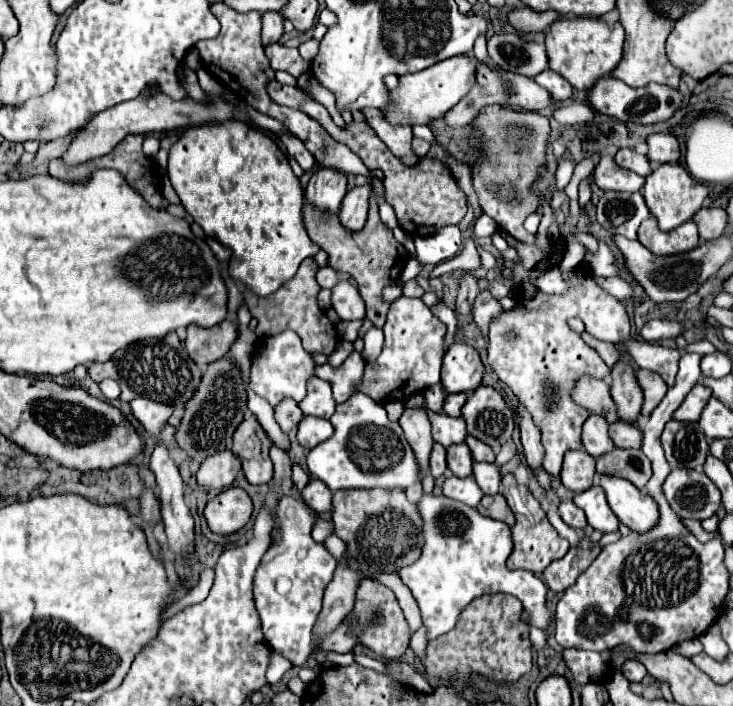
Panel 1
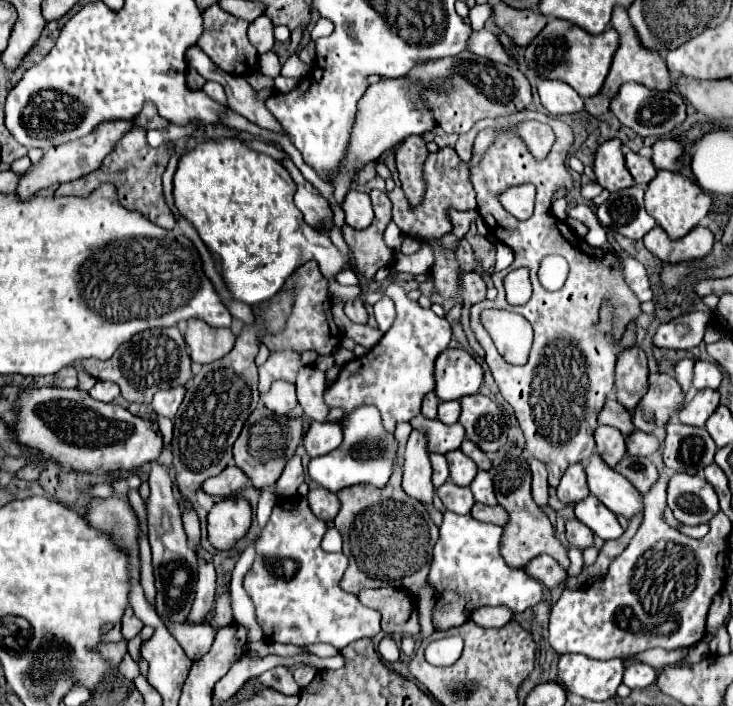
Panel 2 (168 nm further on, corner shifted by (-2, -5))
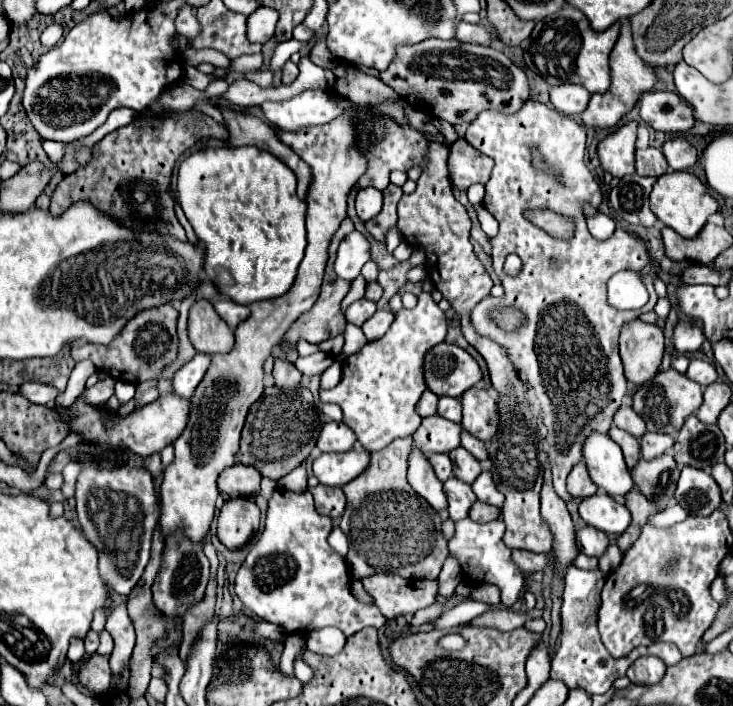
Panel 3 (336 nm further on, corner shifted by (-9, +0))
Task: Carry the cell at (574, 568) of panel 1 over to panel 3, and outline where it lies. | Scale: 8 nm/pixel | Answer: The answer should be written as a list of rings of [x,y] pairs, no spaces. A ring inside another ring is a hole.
[[[513,551],[513,561],[519,565],[523,573],[541,573],[549,565],[545,553],[531,553],[531,551]]]

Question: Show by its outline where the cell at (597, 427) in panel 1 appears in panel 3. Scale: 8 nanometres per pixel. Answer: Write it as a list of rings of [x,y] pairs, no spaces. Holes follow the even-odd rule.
[[[611,425],[611,429],[609,429],[607,435],[621,447],[625,463],[631,469],[641,459],[641,455],[639,455],[639,441],[633,435],[629,435],[627,431],[623,431],[623,429],[615,427],[615,425]]]

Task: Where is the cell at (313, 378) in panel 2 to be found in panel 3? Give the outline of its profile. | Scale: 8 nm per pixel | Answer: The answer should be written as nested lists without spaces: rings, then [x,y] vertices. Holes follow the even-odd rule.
[[[319,351],[319,353],[315,353],[315,355],[309,355],[309,357],[299,357],[297,361],[295,361],[295,367],[303,373],[303,375],[307,375],[307,377],[313,377],[313,375],[321,375],[327,367],[331,367],[333,365],[333,355],[329,355],[329,353],[323,353],[323,351]]]

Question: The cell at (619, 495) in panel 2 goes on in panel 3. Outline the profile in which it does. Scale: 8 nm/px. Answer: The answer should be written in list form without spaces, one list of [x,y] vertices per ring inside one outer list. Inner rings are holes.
[[[591,433],[583,445],[583,459],[591,481],[605,493],[625,497],[635,487],[619,445],[607,435]]]

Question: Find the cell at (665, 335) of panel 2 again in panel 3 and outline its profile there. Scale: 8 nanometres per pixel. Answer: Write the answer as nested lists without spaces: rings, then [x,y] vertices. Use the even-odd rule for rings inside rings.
[[[681,319],[677,325],[675,325],[675,331],[673,331],[673,347],[679,351],[679,353],[687,353],[687,351],[697,351],[705,341],[705,335],[701,331],[701,327],[691,321],[691,319]]]

